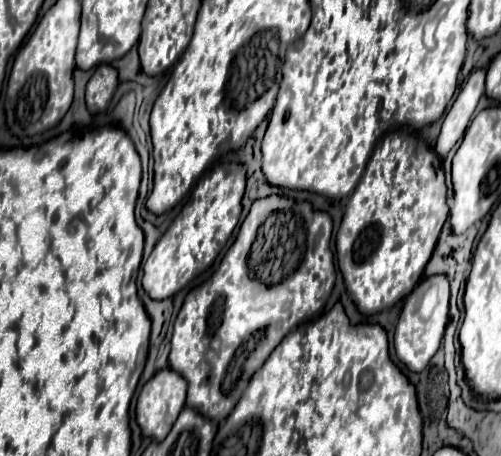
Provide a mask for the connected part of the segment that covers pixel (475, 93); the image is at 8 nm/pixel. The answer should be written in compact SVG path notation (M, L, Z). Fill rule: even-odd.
M485 67L473 69L473 73L463 81L459 95L455 97L451 109L447 111L443 119L443 127L439 133L439 139L435 143L435 153L439 157L445 157L449 149L463 137L467 125L473 119L473 111L485 91Z

